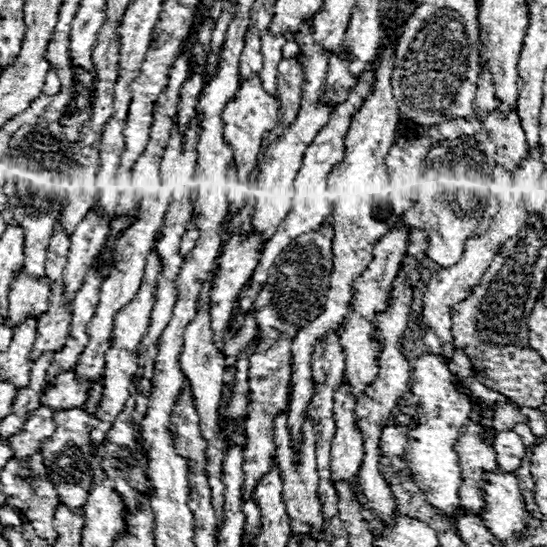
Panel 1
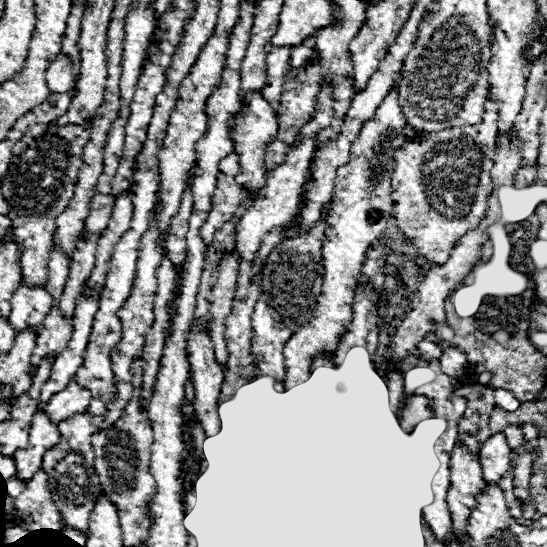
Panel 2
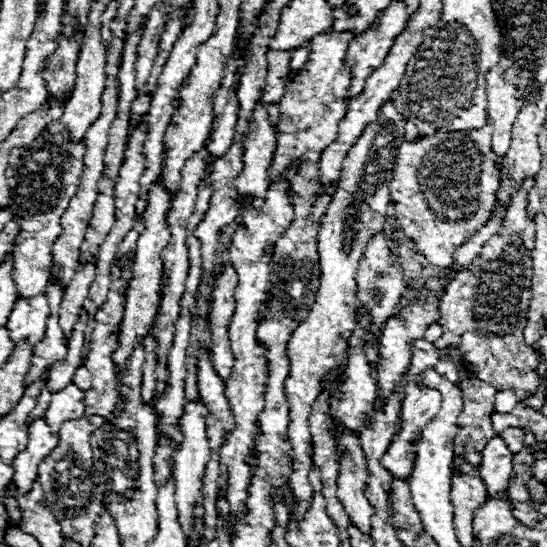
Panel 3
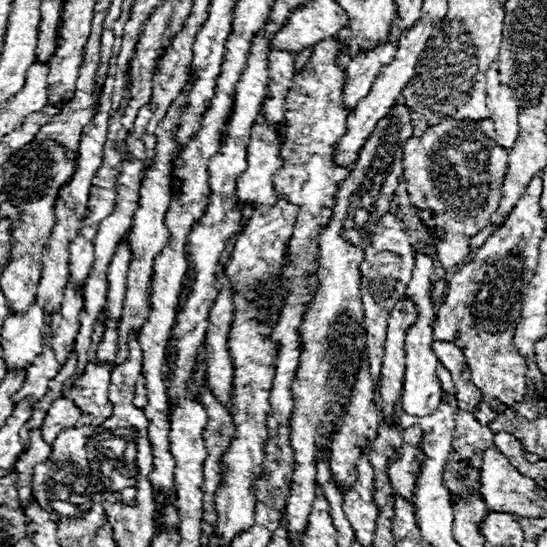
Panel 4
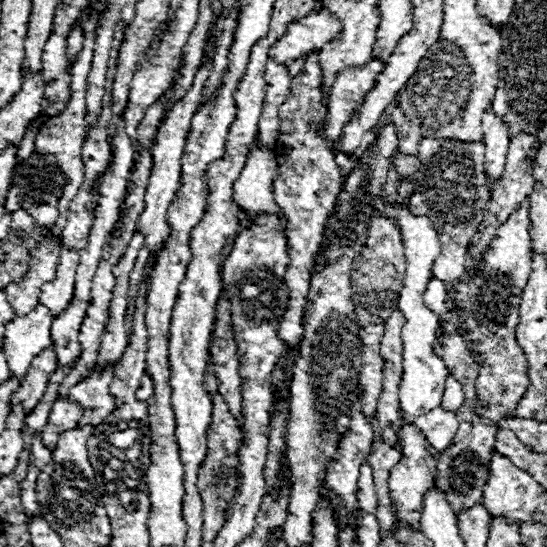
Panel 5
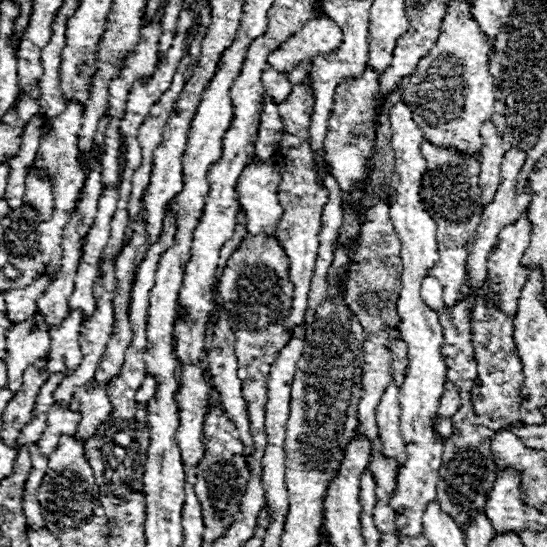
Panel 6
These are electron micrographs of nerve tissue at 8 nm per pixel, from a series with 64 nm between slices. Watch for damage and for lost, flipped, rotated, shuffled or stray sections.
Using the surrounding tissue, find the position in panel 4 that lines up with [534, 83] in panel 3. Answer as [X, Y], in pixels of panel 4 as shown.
[534, 67]

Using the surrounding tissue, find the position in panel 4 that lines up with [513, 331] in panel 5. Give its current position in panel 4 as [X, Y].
[507, 331]

